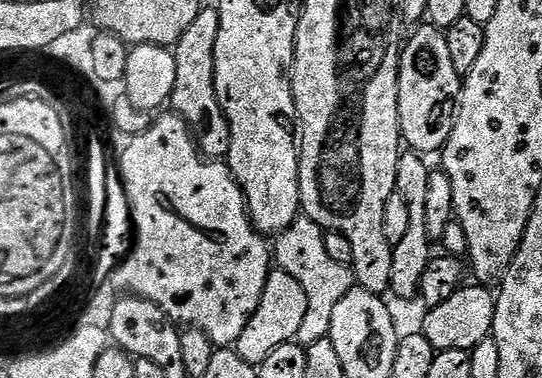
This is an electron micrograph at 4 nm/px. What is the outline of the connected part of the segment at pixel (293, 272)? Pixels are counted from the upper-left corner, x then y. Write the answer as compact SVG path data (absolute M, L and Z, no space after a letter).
M306 216L296 218L292 226L274 239L273 262L278 269L289 272L289 276L293 276L293 280L297 280L297 284L301 284L301 288L305 288L305 300L309 300L309 312L305 312L305 324L301 324L301 332L297 332L295 341L306 347L317 344L317 340L330 335L333 312L337 312L337 304L341 304L341 300L345 300L347 293L356 285L355 271L345 264L337 264L337 260L332 260L329 257L329 251L325 249L323 227Z

